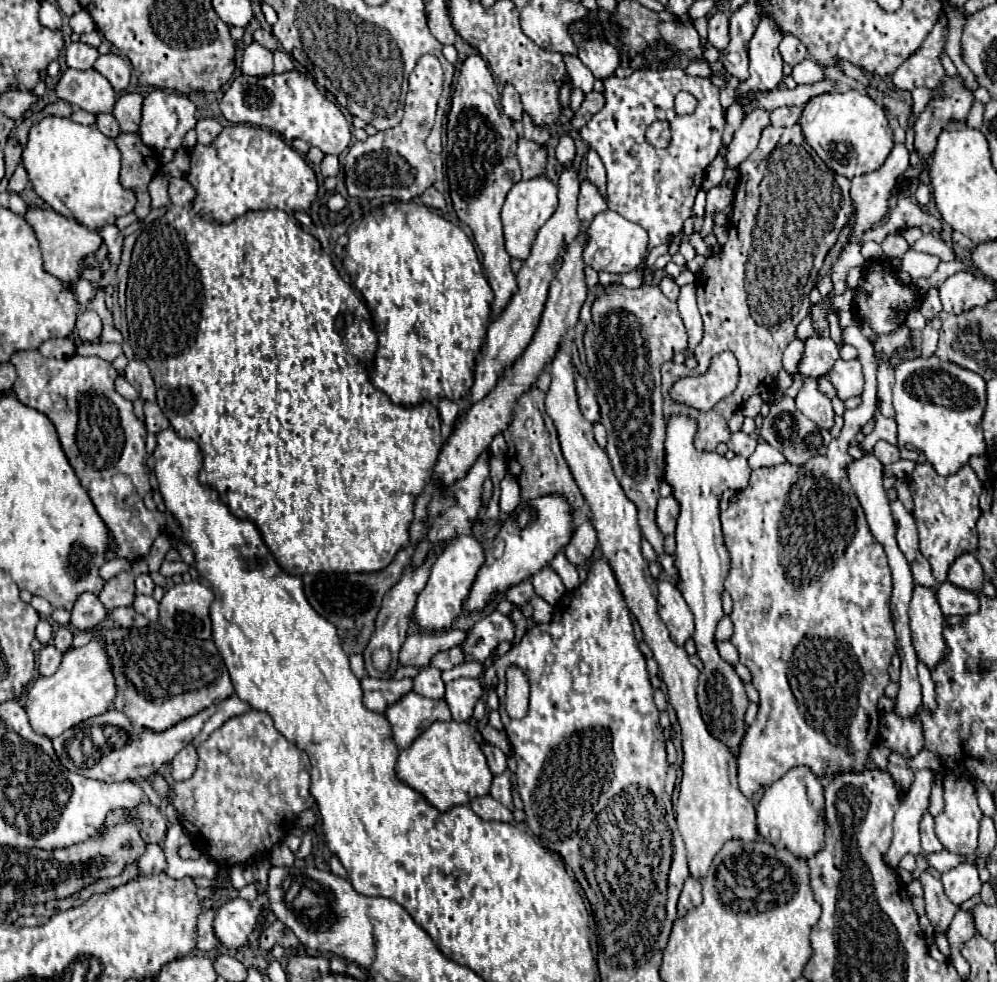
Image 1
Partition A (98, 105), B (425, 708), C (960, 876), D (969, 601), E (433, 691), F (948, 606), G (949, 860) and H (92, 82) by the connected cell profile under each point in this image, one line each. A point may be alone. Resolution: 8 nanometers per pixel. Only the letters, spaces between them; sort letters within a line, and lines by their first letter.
A H
B
C
D F
E
G

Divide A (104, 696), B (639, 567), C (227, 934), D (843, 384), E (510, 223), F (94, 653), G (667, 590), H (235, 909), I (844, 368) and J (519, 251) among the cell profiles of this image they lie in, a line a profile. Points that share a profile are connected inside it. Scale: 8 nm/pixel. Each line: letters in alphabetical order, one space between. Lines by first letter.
A F
B
C H
D I
E J
G

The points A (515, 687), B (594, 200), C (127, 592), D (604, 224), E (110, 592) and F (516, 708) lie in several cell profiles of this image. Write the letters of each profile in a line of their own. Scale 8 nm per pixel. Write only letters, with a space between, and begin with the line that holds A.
A F
B
C E
D

